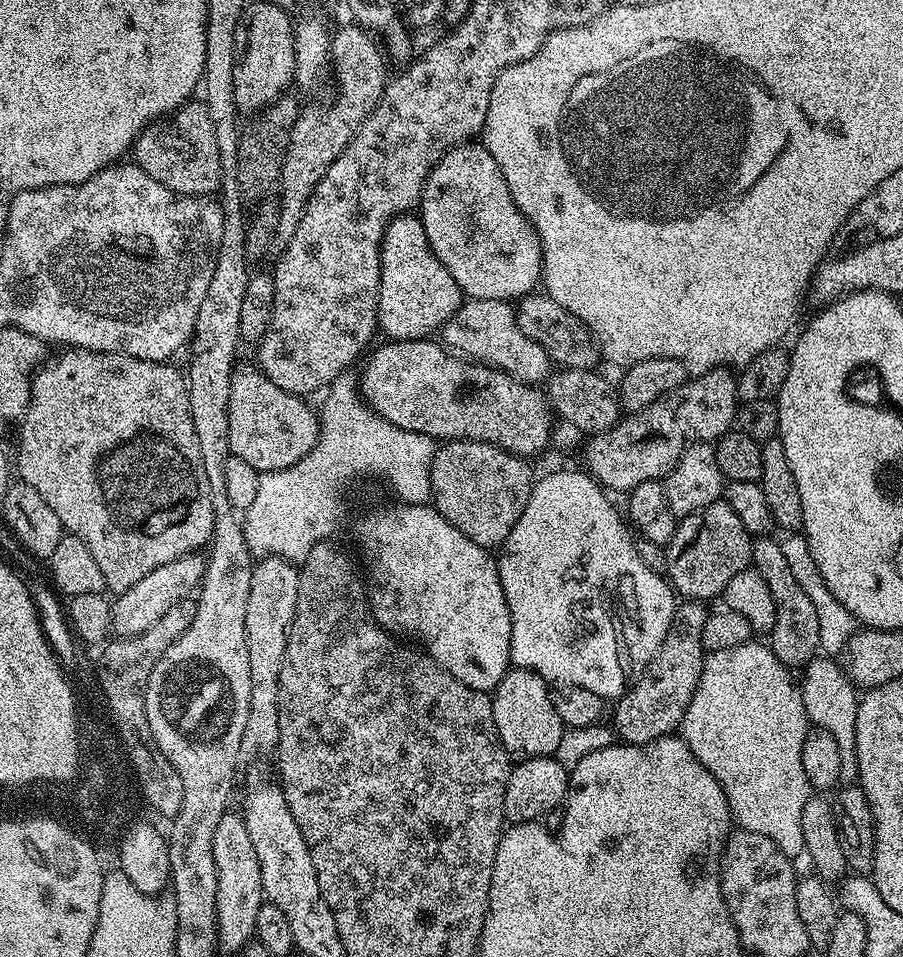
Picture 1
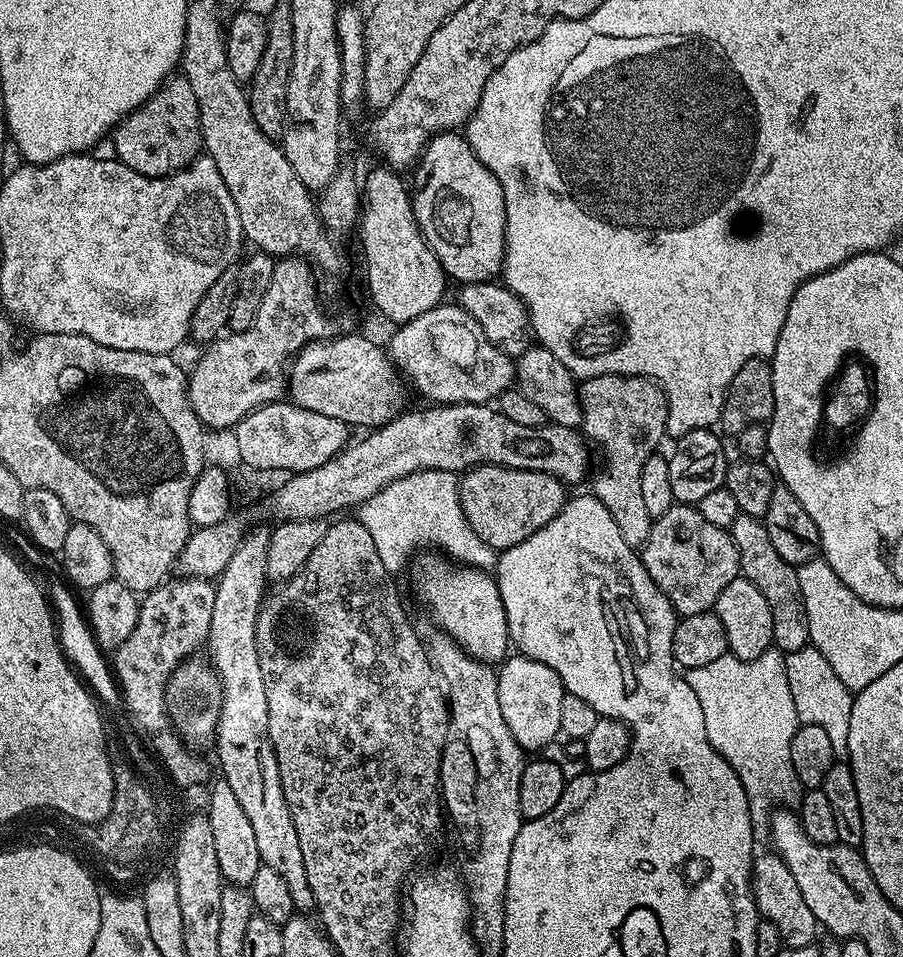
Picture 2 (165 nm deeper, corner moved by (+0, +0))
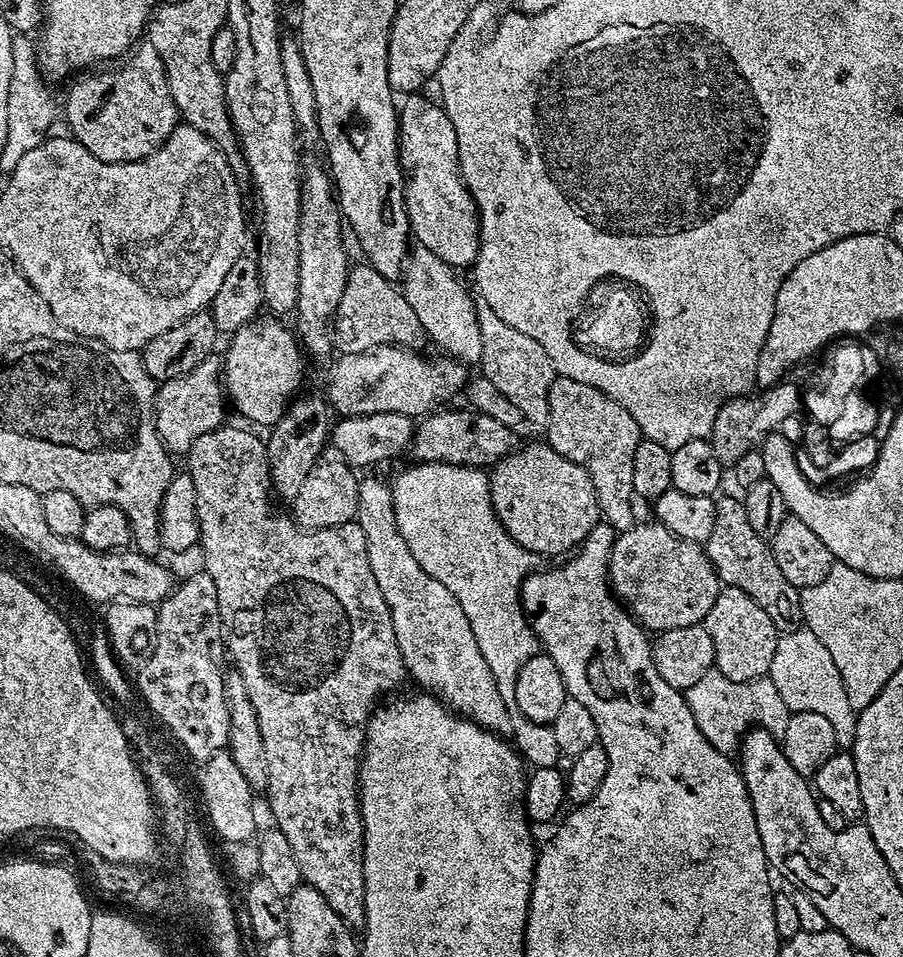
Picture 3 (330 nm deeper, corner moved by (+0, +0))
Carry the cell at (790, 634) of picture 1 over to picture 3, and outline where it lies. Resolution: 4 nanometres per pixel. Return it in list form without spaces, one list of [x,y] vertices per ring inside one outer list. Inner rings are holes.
[[[717,495],[715,501],[714,530],[710,530],[710,538],[704,541],[702,547],[721,585],[746,590],[746,594],[750,594],[750,598],[754,598],[754,602],[770,614],[770,622],[774,622],[777,633],[792,632],[801,627],[800,589],[782,575],[782,570],[778,570],[771,543],[765,537],[754,534],[754,526],[750,526],[750,518],[746,518],[743,499],[739,495]]]

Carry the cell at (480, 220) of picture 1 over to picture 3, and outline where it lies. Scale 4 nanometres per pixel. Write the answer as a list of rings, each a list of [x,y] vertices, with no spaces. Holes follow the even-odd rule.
[[[408,94],[403,100],[398,108],[398,139],[400,169],[404,172],[404,205],[411,235],[419,247],[438,254],[450,267],[463,270],[467,264],[469,267],[476,263],[480,249],[480,215],[460,177],[454,122],[450,122],[435,99],[427,100],[424,94]]]

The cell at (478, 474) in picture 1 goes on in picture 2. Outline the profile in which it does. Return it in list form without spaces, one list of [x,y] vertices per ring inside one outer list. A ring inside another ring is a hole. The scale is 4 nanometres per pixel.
[[[480,464],[470,468],[458,480],[462,514],[470,522],[470,530],[492,548],[503,550],[518,546],[534,534],[550,518],[561,512],[566,503],[566,485],[550,474],[534,470],[503,468],[497,464]]]

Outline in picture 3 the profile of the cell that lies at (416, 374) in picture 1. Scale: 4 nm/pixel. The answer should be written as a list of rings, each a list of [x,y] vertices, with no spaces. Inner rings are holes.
[[[257,318],[231,333],[228,353],[222,356],[222,379],[231,407],[233,404],[249,420],[249,425],[271,426],[280,421],[284,409],[301,391],[304,364],[300,361],[302,345],[295,331],[284,328],[283,319],[264,319]]]

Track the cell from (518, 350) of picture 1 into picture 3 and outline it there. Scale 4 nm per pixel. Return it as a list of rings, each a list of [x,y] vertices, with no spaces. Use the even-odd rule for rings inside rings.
[[[387,344],[381,348],[371,348],[368,352],[346,352],[335,357],[336,365],[332,368],[332,373],[328,376],[328,392],[326,391],[326,400],[330,405],[331,411],[337,417],[343,418],[346,416],[369,416],[370,414],[378,414],[379,412],[393,412],[394,414],[402,414],[403,416],[410,416],[413,418],[423,418],[439,409],[447,400],[452,400],[456,395],[465,391],[466,385],[470,379],[469,369],[461,364],[459,360],[451,358],[440,358],[444,360],[427,360],[426,357],[420,356],[419,351],[411,348],[400,348],[396,344]]]

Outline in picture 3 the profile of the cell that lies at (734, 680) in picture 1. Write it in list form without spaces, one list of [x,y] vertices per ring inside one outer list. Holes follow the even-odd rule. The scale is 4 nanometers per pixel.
[[[715,666],[702,674],[694,686],[687,688],[686,699],[694,722],[698,722],[698,730],[706,734],[706,742],[725,754],[735,753],[744,733],[753,726],[773,734],[782,734],[790,715],[786,702],[782,702],[768,675],[750,682],[730,682],[730,678],[726,678],[726,674],[722,674]]]

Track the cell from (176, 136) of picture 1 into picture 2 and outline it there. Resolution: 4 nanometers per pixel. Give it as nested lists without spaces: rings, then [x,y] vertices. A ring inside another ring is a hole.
[[[182,74],[169,76],[141,108],[135,108],[116,125],[111,133],[111,140],[116,147],[115,159],[143,176],[169,176],[172,172],[180,172],[187,164],[191,164],[197,156],[201,155],[202,141],[198,98],[194,98],[194,90],[190,90],[190,82],[187,78]]]

